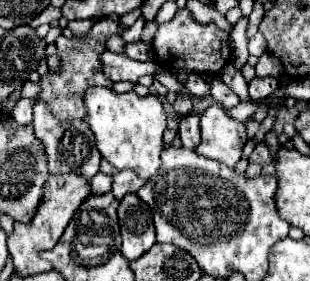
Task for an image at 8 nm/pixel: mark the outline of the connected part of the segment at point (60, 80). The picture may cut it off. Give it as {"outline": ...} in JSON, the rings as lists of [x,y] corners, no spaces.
{"outline":[[[100,18],[86,36],[82,38],[66,38],[60,36],[56,40],[56,54],[60,58],[60,68],[58,70],[48,70],[46,74],[40,76],[38,84],[42,86],[42,92],[38,96],[40,102],[48,104],[52,114],[56,114],[56,118],[60,122],[68,122],[68,120],[76,120],[76,118],[84,118],[84,90],[88,90],[90,86],[112,86],[112,82],[108,78],[104,78],[104,72],[100,70],[100,54],[104,52],[104,42],[108,38],[108,34],[112,32],[120,32],[124,26],[110,20],[110,18]]]}

